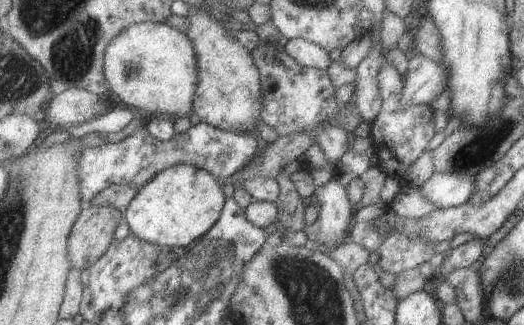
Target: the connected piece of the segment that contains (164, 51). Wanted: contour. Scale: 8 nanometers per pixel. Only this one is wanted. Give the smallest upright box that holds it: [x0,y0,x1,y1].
[105,23,201,117]

